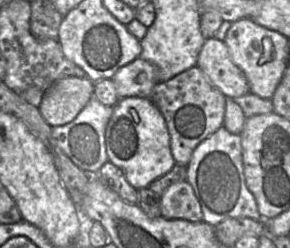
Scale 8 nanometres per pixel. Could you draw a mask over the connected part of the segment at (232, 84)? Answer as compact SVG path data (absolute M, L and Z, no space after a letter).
M214 36L207 37L196 65L226 98L236 98L249 93L247 79L233 63L224 41Z

